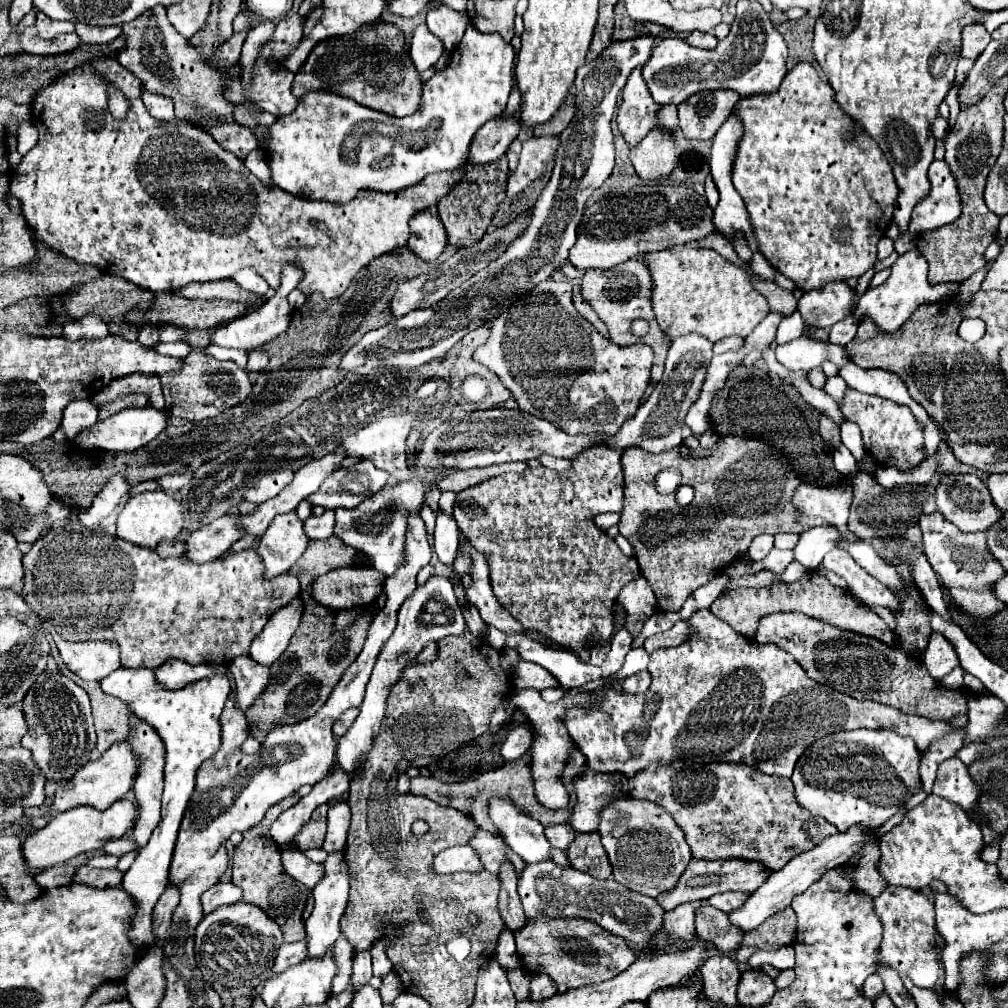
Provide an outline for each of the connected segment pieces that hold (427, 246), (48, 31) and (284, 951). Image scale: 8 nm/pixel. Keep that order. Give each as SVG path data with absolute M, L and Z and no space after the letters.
M422 210L412 216L408 248L426 262L440 258L446 248L446 230L434 212Z
M44 12L36 14L36 28L38 28L38 36L44 38L44 40L52 40L52 38L56 38L62 32L74 32L74 24L72 22L52 20Z
M306 940L292 942L292 944L282 944L276 956L276 962L272 966L272 974L282 974L290 966L296 966L298 962L304 962L306 958Z

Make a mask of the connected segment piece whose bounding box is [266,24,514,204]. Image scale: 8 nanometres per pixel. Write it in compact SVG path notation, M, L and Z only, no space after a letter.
M472 24L466 28L466 34L458 48L452 52L450 66L434 74L424 82L420 108L406 118L388 116L384 112L376 112L364 108L362 104L326 92L308 92L300 98L296 110L288 116L280 116L270 128L268 142L268 168L272 174L274 186L306 200L322 200L332 204L346 204L356 196L358 190L376 190L376 192L398 192L432 172L456 170L468 160L470 142L478 128L488 118L498 116L508 102L514 76L512 76L514 50L506 44L500 34L482 34Z

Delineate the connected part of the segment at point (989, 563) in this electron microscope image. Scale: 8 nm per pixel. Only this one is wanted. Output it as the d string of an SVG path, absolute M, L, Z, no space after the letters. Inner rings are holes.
M940 512L924 514L918 524L924 536L924 554L960 612L968 614L972 620L984 620L1006 608L1006 604L992 594L992 582L1004 578L1006 570L1000 566L1000 562L994 562L996 558L992 558L992 554L988 554L984 532L960 532L956 526L944 520Z

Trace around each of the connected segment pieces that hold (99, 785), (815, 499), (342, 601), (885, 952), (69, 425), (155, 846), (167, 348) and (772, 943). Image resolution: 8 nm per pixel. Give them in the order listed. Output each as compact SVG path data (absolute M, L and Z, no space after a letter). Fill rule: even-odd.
M128 740L118 742L118 744L110 746L98 760L82 766L74 774L72 780L60 784L54 792L54 802L52 802L50 810L52 812L66 812L66 810L72 810L78 806L92 806L96 810L106 810L116 800L124 798L126 792L130 792L130 788L134 786L136 770L138 770L138 758L132 754L130 742Z
M800 484L794 494L794 504L808 516L820 516L828 524L838 526L846 538L856 540L854 534L848 532L846 520L852 504L852 488L848 484L836 486L816 486L816 484Z
M336 568L312 582L312 600L330 610L376 604L384 594L384 574L374 568Z
M888 886L878 898L872 900L876 916L884 926L880 958L888 966L896 968L900 974L910 976L915 986L924 989L934 988L940 972L940 960L936 952L936 926L934 926L934 904L918 890ZM882 912L890 912L882 920Z
M92 398L74 400L66 406L62 424L56 430L56 434L52 436L52 440L54 442L72 442L78 434L92 428L96 424L96 420L98 420L98 410L96 410Z
M118 668L106 678L102 678L100 688L104 694L120 698L128 708L144 718L162 738L166 748L166 768L164 768L164 798L162 798L162 820L158 828L154 830L152 838L144 848L140 848L138 858L130 866L130 870L122 878L122 888L132 896L136 902L138 914L132 916L130 922L130 942L138 950L146 950L154 944L152 936L152 908L158 902L160 894L168 886L168 870L172 862L172 852L176 844L176 834L180 828L180 818L184 816L186 804L192 796L192 790L196 786L196 770L204 760L216 754L220 748L220 714L230 694L230 682L226 674L208 676L202 680L192 682L190 686L184 686L180 690L164 690L156 686L154 670L126 670Z
M160 342L160 344L156 344L154 346L154 350L158 352L158 354L162 354L162 356L174 356L174 358L184 358L186 354L188 354L188 344L186 342L174 342L174 344L164 344L164 342Z
M788 906L788 910L782 910L774 914L758 926L756 930L752 930L752 932L748 932L744 936L744 940L742 940L740 948L738 948L740 960L750 958L752 952L758 950L758 948L762 948L762 950L778 950L782 946L792 944L792 940L796 936L796 930L796 915L792 910L792 906Z

